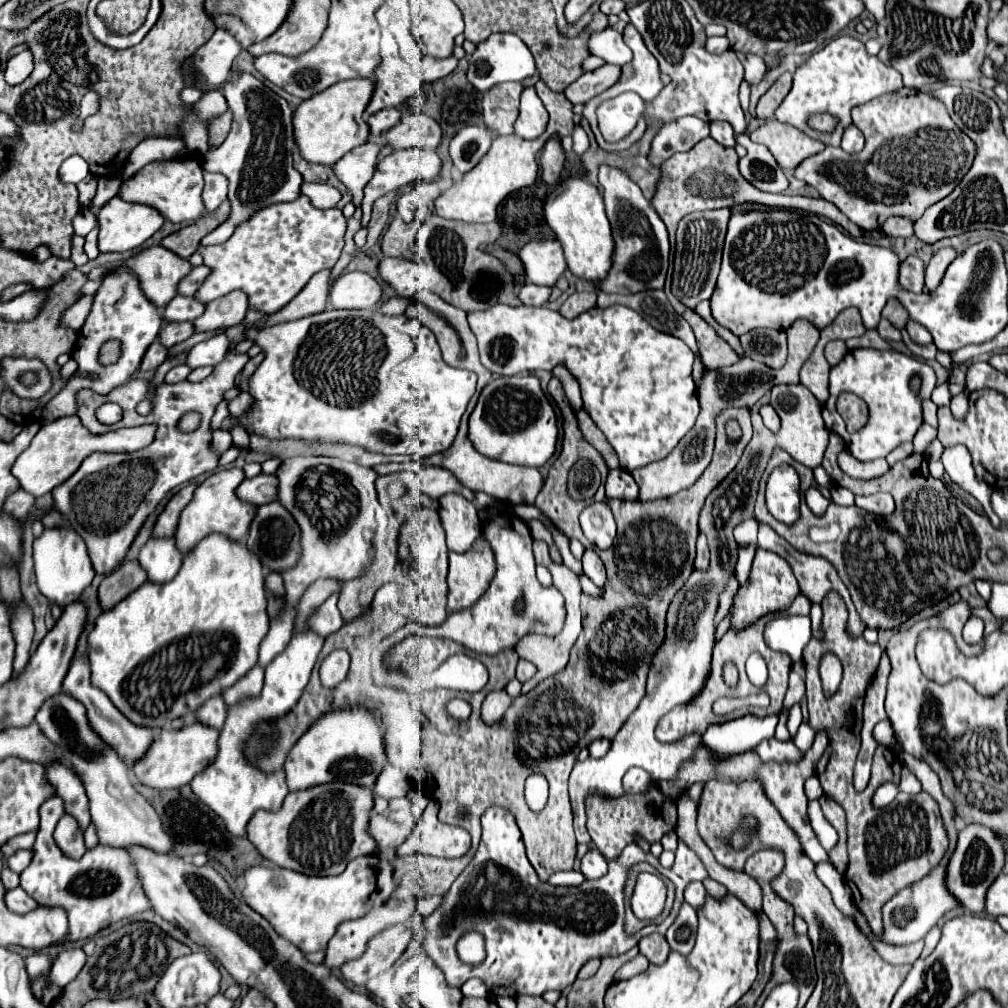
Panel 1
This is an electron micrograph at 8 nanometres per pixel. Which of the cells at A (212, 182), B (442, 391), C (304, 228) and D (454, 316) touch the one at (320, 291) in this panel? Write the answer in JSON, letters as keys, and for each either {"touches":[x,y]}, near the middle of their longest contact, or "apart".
{"A":"apart","B":{"touches":[293,320]},"C":{"touches":[298,293]},"D":"apart"}

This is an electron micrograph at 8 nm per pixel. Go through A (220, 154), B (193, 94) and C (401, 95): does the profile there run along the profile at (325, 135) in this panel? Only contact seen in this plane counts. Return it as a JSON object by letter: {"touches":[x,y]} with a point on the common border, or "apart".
{"A":{"touches":[292,128]},"B":"apart","C":{"touches":[368,101]}}

